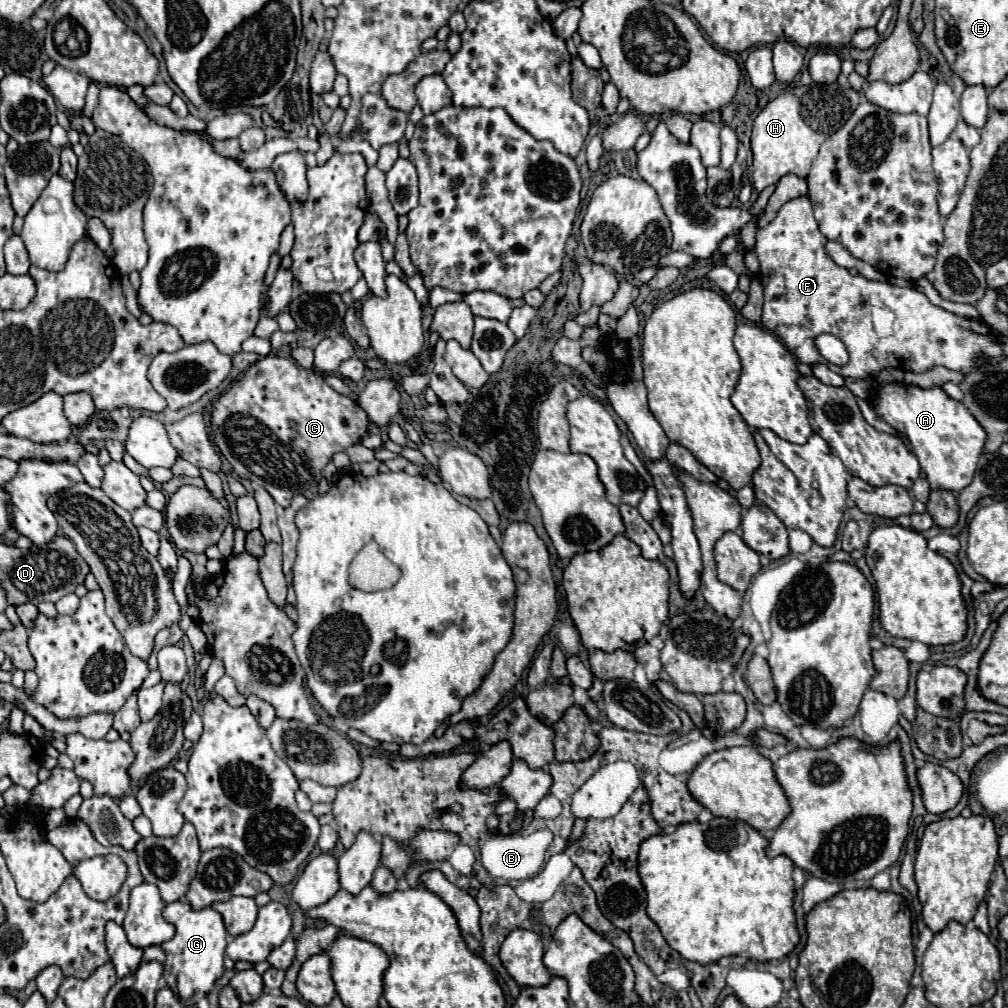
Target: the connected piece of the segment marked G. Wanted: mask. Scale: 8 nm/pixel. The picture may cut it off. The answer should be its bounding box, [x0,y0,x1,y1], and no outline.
[161,901,229,1001]

